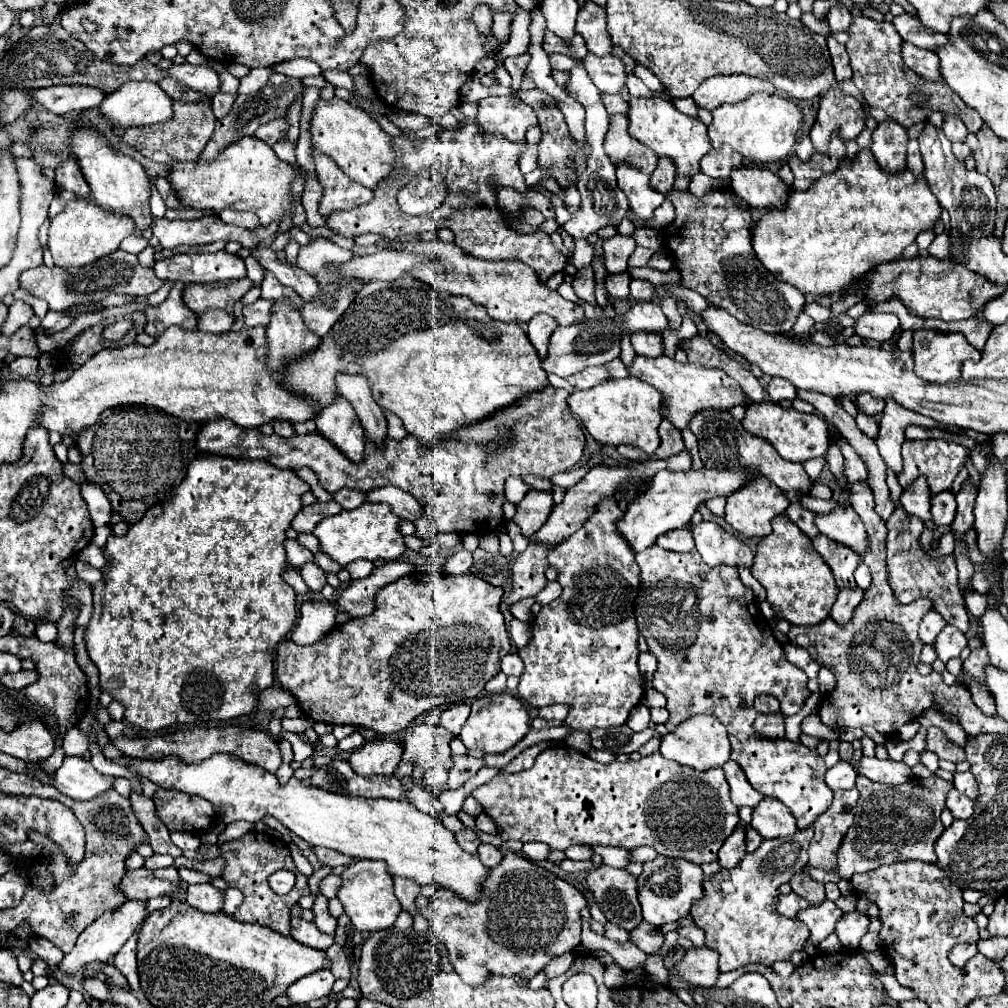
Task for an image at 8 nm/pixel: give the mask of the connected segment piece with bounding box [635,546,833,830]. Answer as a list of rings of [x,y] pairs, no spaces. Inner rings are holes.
[[[651,546],[635,558],[641,566],[641,588],[653,596],[647,602],[651,610],[641,610],[637,626],[641,636],[647,638],[649,652],[659,662],[651,688],[667,698],[667,730],[673,732],[683,720],[697,714],[717,716],[729,732],[731,760],[743,768],[749,784],[757,792],[789,806],[799,830],[809,828],[833,800],[833,792],[825,784],[827,766],[817,750],[809,750],[787,738],[769,740],[757,734],[753,730],[757,716],[753,698],[760,694],[777,696],[783,714],[793,716],[811,692],[805,672],[785,660],[783,646],[775,640],[769,624],[765,644],[765,620],[751,588],[741,582],[737,568],[709,568],[697,550],[677,554]]]

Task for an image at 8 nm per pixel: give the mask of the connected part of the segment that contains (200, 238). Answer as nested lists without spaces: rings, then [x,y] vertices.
[[[203,216],[197,220],[155,218],[151,224],[151,232],[159,240],[161,248],[175,248],[181,244],[201,246],[217,240],[235,240],[243,248],[259,244],[259,240],[253,236],[253,230],[225,224],[219,216]]]

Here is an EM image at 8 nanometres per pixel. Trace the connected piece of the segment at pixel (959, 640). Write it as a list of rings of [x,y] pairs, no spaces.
[[[949,624],[939,632],[939,636],[937,636],[937,640],[935,640],[937,656],[939,656],[939,660],[943,660],[943,662],[947,662],[947,660],[951,660],[951,658],[957,658],[965,646],[967,646],[965,634],[963,634],[961,630],[949,626]]]

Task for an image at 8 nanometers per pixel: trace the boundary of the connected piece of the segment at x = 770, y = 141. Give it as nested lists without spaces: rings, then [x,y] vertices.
[[[755,94],[739,104],[723,104],[715,108],[713,122],[709,126],[709,140],[713,148],[729,144],[733,150],[743,154],[743,158],[765,164],[783,162],[793,152],[799,128],[803,124],[803,112],[793,100],[785,100],[775,94]]]

